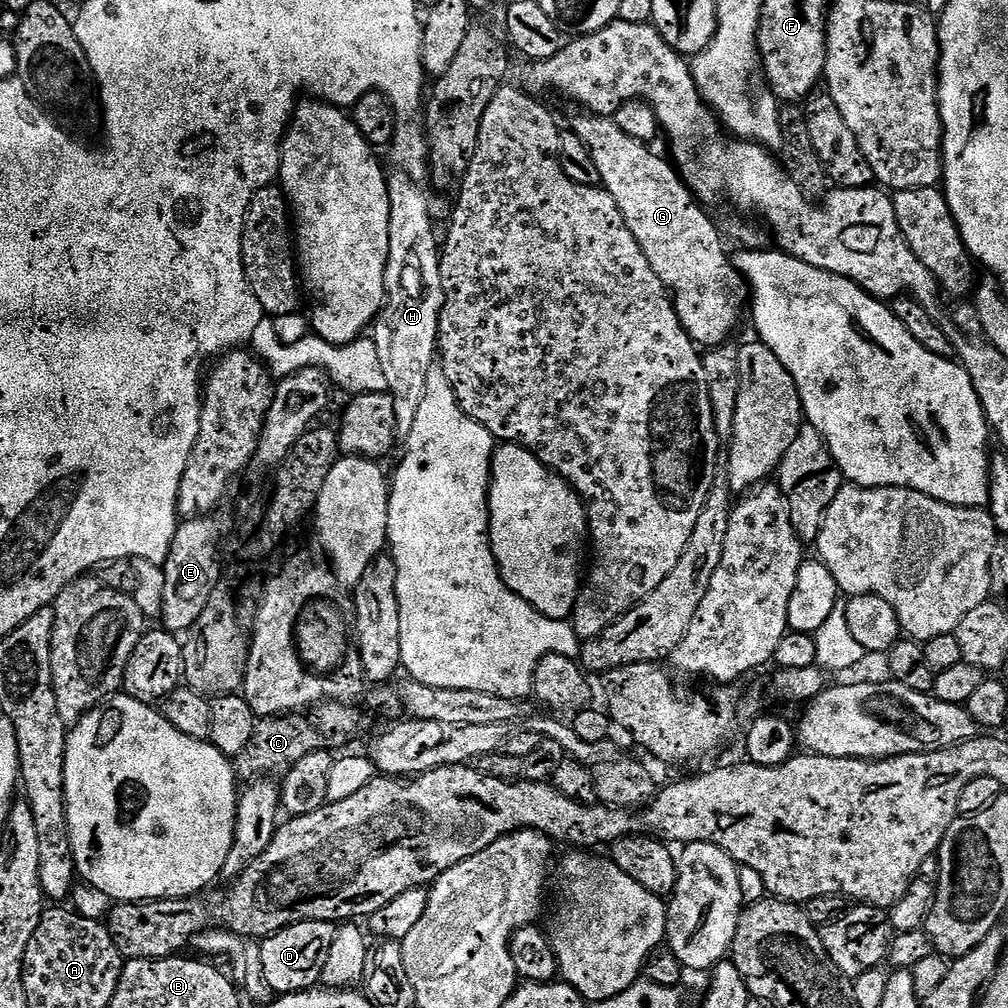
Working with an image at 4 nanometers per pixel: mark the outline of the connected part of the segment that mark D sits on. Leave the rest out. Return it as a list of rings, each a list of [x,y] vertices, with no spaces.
[[[330,920],[298,922],[283,928],[273,936],[263,937],[261,960],[265,981],[276,994],[291,994],[315,989],[322,981],[326,958],[330,958],[330,946],[334,943],[337,925]]]

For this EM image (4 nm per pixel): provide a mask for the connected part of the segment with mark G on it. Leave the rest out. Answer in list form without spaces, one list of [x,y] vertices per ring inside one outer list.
[[[580,114],[580,117],[570,124],[570,131],[578,134],[582,142],[586,142],[594,158],[594,166],[598,166],[600,184],[608,191],[610,198],[618,202],[618,210],[622,210],[622,218],[626,218],[626,226],[630,234],[634,234],[634,242],[642,246],[642,254],[646,254],[650,270],[658,274],[658,278],[668,289],[676,305],[678,318],[688,331],[692,343],[704,350],[715,350],[727,345],[740,315],[743,312],[745,315],[746,312],[746,280],[732,265],[729,249],[724,249],[725,237],[722,232],[720,237],[715,222],[700,209],[703,207],[685,186],[679,171],[667,159],[664,161],[658,153],[651,152],[653,149],[649,145],[630,138],[628,134],[622,134],[615,119],[595,114]]]

